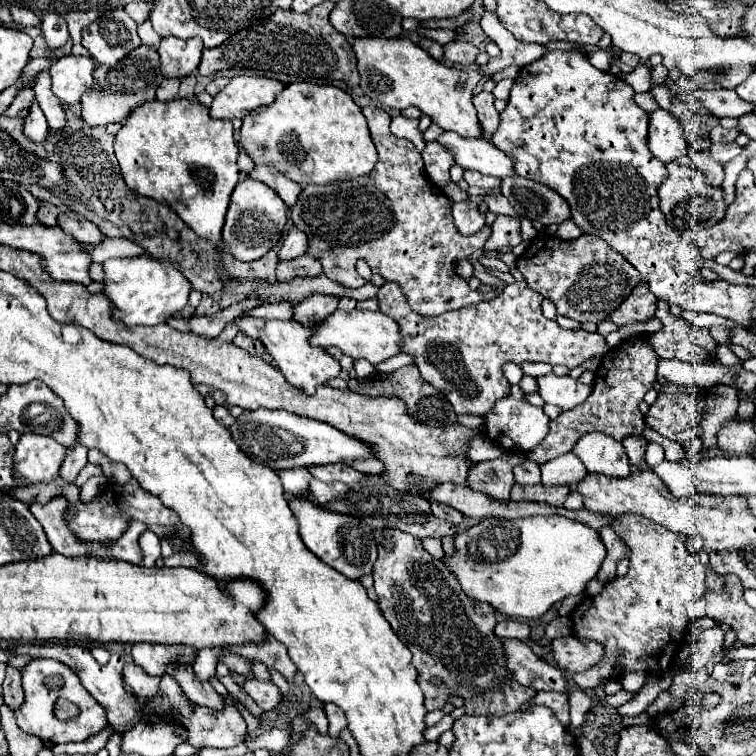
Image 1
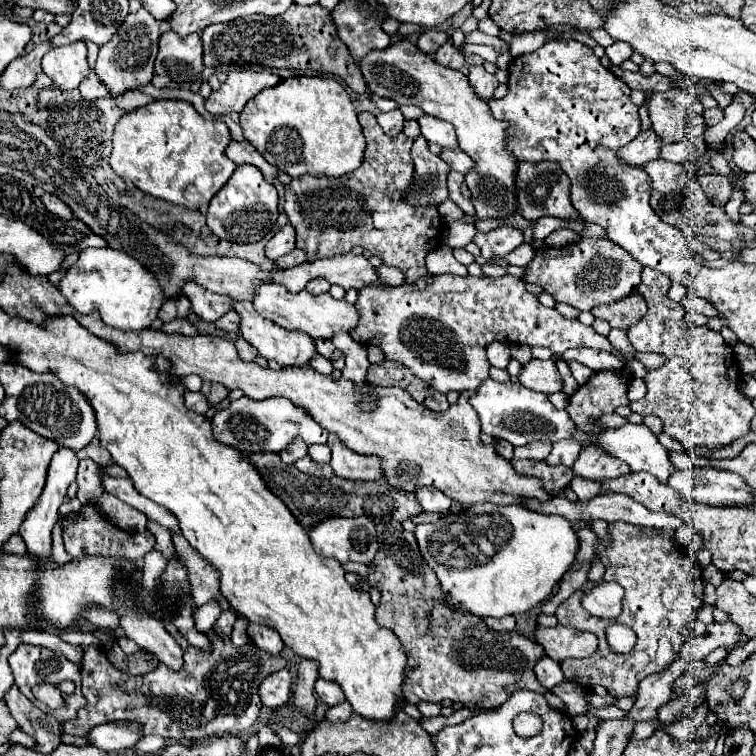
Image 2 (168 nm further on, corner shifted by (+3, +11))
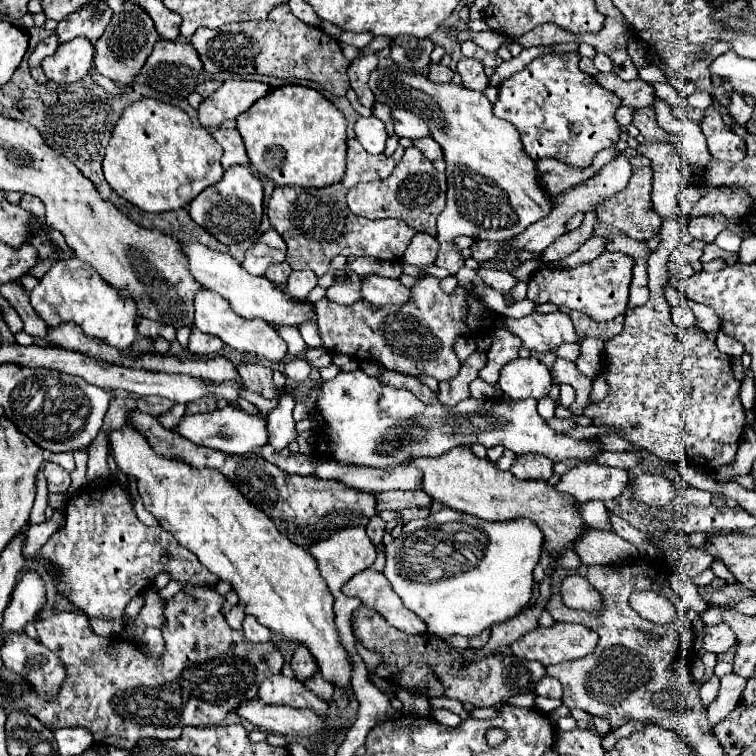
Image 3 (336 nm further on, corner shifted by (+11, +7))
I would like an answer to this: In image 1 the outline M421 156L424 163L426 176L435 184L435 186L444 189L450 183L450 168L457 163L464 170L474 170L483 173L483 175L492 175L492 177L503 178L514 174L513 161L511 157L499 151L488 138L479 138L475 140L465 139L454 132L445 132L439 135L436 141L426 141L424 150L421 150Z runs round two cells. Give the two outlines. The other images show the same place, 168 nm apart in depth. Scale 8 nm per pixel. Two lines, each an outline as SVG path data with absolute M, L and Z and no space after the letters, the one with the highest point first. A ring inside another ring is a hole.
M454 132L439 135L436 143L454 158L464 170L474 170L483 175L503 178L514 174L511 157L499 151L488 138L465 139Z
M426 141L424 150L420 153L426 176L443 190L452 181L449 169L455 164L454 158L436 141Z

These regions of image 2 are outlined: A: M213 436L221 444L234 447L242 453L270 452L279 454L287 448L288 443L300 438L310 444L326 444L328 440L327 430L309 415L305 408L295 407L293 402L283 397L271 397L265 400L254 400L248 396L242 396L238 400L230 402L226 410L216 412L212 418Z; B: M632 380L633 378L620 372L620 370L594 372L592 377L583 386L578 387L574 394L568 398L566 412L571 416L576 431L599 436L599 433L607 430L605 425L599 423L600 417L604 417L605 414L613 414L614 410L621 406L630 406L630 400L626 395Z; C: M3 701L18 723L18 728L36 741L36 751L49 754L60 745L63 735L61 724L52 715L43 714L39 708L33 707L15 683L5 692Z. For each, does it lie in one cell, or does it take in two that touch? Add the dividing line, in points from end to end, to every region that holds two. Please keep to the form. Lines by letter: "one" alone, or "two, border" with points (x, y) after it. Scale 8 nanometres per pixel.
A: one
B: one
C: one

